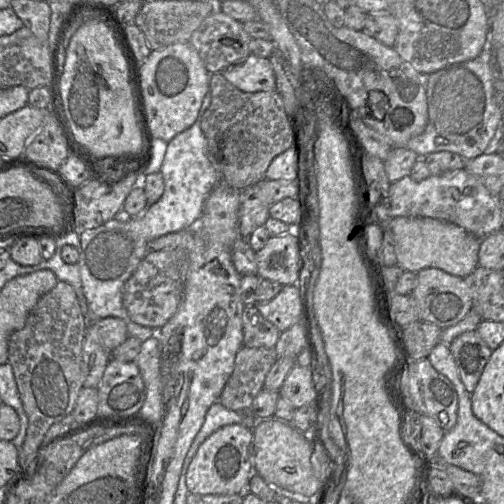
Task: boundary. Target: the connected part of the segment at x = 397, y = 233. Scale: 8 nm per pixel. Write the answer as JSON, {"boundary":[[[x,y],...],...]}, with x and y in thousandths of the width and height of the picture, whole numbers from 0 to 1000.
{"boundary":[[[786,431],[774,450],[782,474],[788,524],[800,538],[831,540],[843,532],[867,532],[899,548],[927,550],[948,530],[952,478],[940,466],[899,442],[853,431]]]}

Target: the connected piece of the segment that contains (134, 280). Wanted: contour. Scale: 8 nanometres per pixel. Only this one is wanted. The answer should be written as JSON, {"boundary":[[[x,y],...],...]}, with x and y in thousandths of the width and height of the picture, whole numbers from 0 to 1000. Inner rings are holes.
{"boundary":[[[371,494],[296,498],[244,567],[242,599],[258,635],[300,653],[325,647],[363,591],[373,534]]]}

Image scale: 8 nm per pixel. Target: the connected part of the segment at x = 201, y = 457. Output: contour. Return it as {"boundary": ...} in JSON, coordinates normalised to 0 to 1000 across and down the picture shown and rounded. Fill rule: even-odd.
{"boundary":[[[480,841],[446,843],[427,857],[423,857],[409,873],[395,885],[389,901],[379,913],[369,937],[369,964],[381,980],[433,980],[433,982],[460,982],[482,980],[492,964],[492,954],[506,938],[502,921],[494,907],[494,883],[500,877],[500,855]]]}

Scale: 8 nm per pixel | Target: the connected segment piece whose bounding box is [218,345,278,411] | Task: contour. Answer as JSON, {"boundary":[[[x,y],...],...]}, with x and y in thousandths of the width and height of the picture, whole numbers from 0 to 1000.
{"boundary":[[[482,685],[468,700],[464,732],[433,796],[462,815],[496,810],[504,790],[522,772],[526,748],[550,710],[544,690]]]}

